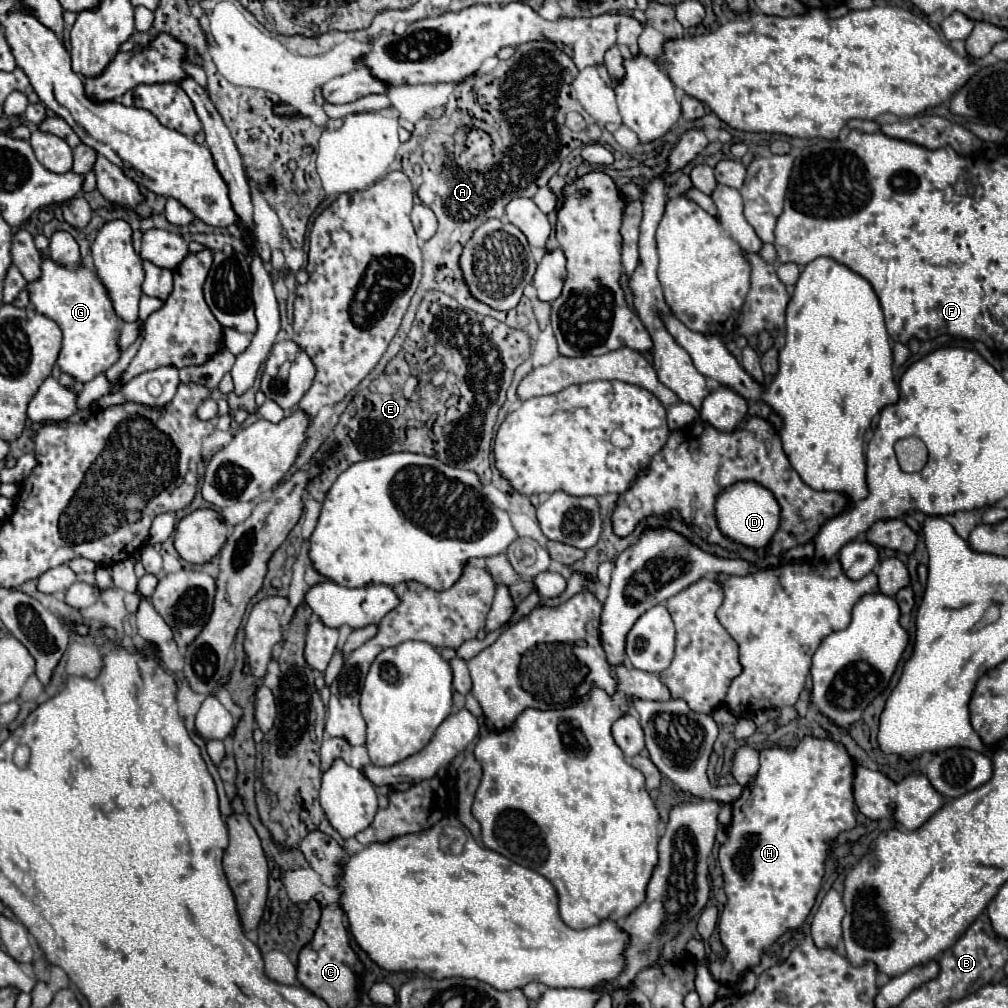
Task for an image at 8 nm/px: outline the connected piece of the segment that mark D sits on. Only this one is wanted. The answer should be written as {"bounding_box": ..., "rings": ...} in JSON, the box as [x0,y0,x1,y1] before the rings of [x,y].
{"bounding_box":[716,481,780,549],"rings":[[[740,481],[740,483],[730,485],[718,495],[716,517],[718,517],[718,527],[726,537],[752,549],[764,549],[778,529],[780,507],[774,495],[762,485],[752,483],[752,481]]]}

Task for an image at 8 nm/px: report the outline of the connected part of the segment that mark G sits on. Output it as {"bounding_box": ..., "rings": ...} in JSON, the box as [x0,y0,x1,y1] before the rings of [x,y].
{"bounding_box":[26,255,122,383],"rings":[[[46,255],[42,257],[42,275],[34,283],[28,283],[26,291],[34,309],[56,321],[62,329],[62,349],[56,361],[62,373],[68,373],[78,383],[88,383],[96,375],[106,373],[110,365],[120,359],[118,327],[122,321],[114,313],[112,299],[94,269],[86,265],[68,269]]]}

